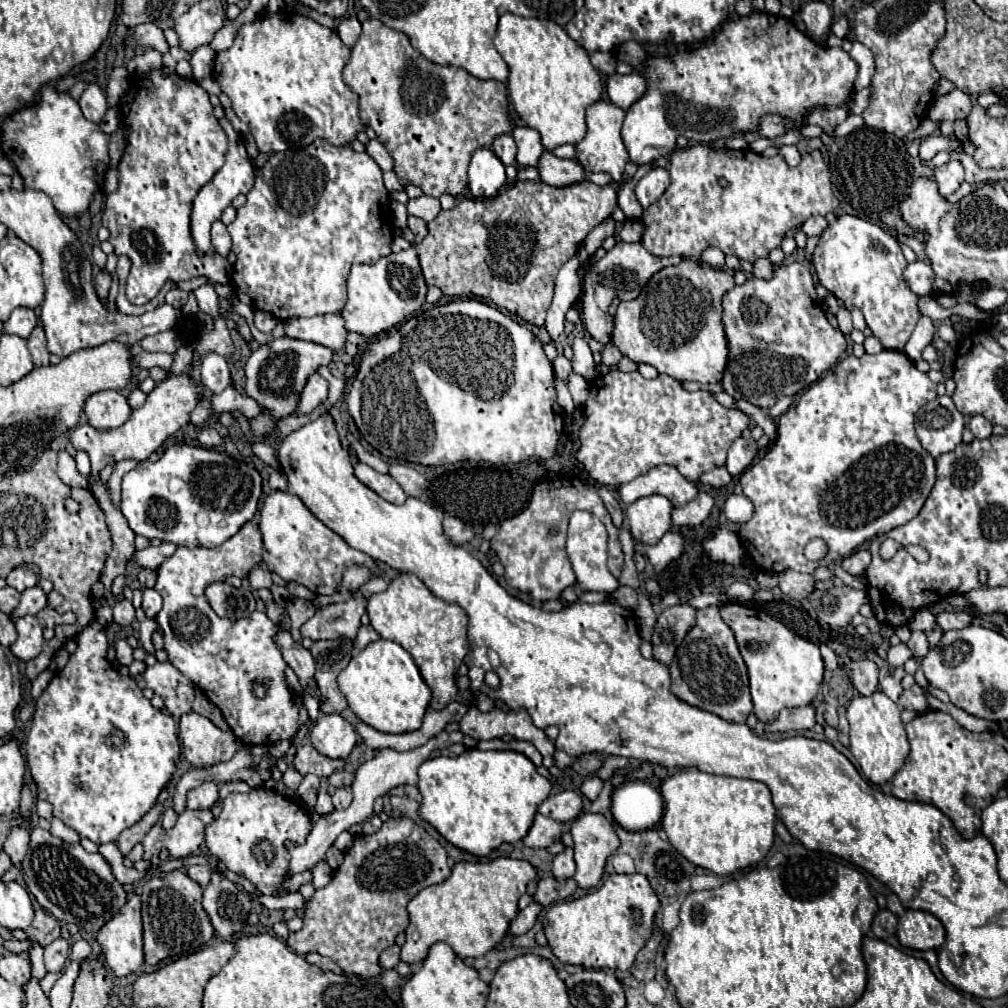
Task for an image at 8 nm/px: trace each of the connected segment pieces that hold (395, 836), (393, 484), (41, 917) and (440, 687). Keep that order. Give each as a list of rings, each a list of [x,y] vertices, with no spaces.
[[[408,816],[390,818],[382,824],[382,828],[372,836],[356,836],[354,846],[346,850],[344,862],[332,874],[328,886],[316,890],[316,894],[306,904],[304,928],[300,932],[292,932],[288,938],[288,946],[298,954],[318,952],[320,956],[332,958],[346,974],[356,974],[364,978],[380,976],[382,968],[378,964],[378,956],[382,950],[394,944],[394,938],[404,932],[410,924],[410,916],[406,912],[406,904],[426,886],[440,884],[450,878],[448,854],[444,846],[430,836],[422,826],[412,822]]]
[[[362,462],[354,466],[354,474],[362,484],[366,484],[370,490],[374,490],[378,496],[382,496],[384,500],[392,504],[404,504],[404,500],[408,498],[406,492],[400,488],[400,484],[390,474],[380,474]]]
[[[34,902],[34,908],[36,908],[34,920],[24,932],[28,934],[28,940],[38,942],[40,946],[48,946],[52,940],[60,938],[60,924],[46,910],[42,910],[36,902]]]
[[[400,574],[394,578],[386,592],[374,594],[368,600],[366,612],[372,628],[384,638],[398,642],[406,652],[412,654],[424,682],[432,690],[432,710],[442,710],[446,704],[460,698],[456,686],[458,668],[468,654],[468,614],[458,606],[434,596],[420,578],[412,574]]]

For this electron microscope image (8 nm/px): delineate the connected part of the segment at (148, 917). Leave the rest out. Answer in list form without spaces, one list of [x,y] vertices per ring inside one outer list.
[[[174,870],[164,876],[154,876],[142,886],[142,922],[144,922],[144,960],[156,966],[162,960],[176,960],[180,956],[200,950],[212,936],[214,928],[206,910],[202,908],[202,888],[190,880],[184,870]]]

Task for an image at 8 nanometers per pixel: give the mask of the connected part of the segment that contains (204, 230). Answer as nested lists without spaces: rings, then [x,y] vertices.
[[[222,118],[220,120],[220,126],[224,128],[224,132],[228,134],[228,140],[230,140],[230,148],[228,148],[228,154],[226,154],[226,164],[214,174],[214,178],[200,188],[198,196],[194,198],[194,208],[192,208],[192,216],[190,216],[190,230],[192,230],[192,240],[194,240],[194,246],[196,246],[196,252],[198,256],[208,256],[208,254],[214,254],[214,248],[210,244],[210,226],[212,222],[220,220],[220,214],[224,212],[226,206],[230,206],[230,202],[238,196],[238,194],[248,194],[250,188],[254,186],[254,168],[250,164],[250,158],[246,154],[246,148],[240,140],[240,136],[234,132],[232,124],[228,118]]]

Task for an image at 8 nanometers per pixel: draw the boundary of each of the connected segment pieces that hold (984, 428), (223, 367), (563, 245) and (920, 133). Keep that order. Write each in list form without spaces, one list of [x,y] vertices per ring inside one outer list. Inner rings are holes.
[[[974,414],[970,418],[968,426],[970,426],[970,430],[972,430],[972,434],[976,438],[988,438],[992,434],[992,424],[984,416],[980,416],[980,414]]]
[[[208,354],[202,360],[202,382],[212,394],[224,392],[228,386],[234,384],[232,367],[218,354]]]
[[[520,180],[494,198],[462,198],[452,210],[442,210],[432,222],[428,222],[428,234],[416,244],[422,274],[426,284],[438,286],[448,296],[480,296],[492,300],[498,308],[514,310],[522,320],[534,326],[542,326],[554,298],[558,270],[578,252],[586,234],[612,216],[616,206],[616,192],[610,184],[598,186],[588,180],[562,188]]]
[[[924,120],[912,134],[908,134],[908,138],[926,138],[926,136],[930,136],[934,130],[938,128],[938,122],[932,122],[932,120]]]

